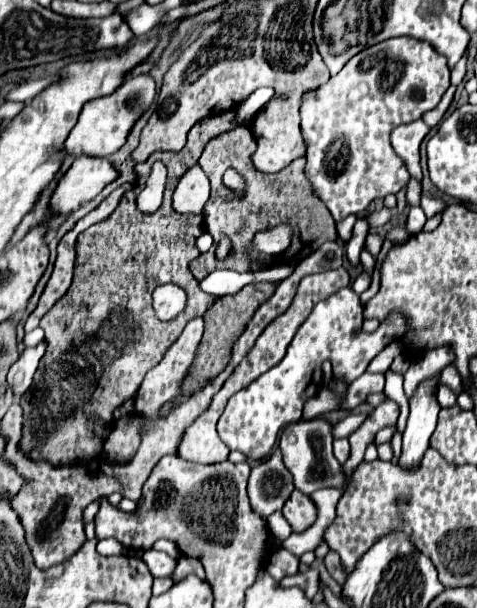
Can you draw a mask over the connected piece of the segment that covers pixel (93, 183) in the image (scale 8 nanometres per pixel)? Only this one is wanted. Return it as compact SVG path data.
M81 155L75 159L71 169L61 177L51 197L51 209L57 213L75 211L79 203L91 201L105 189L105 185L109 185L117 177L119 171L107 157Z

